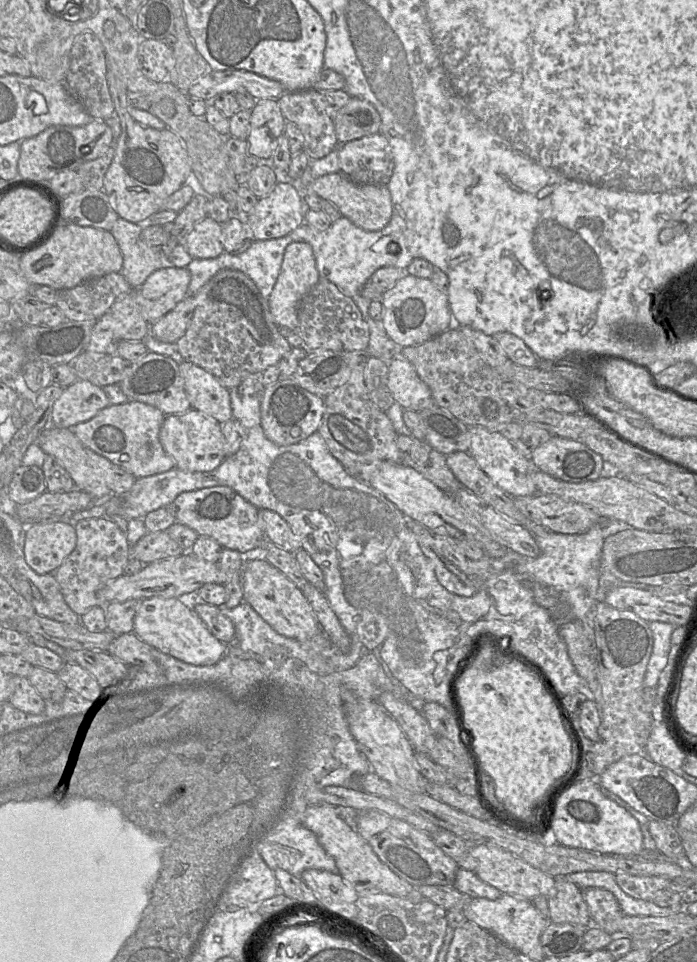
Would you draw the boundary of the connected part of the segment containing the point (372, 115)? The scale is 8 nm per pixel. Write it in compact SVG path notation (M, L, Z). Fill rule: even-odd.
M352 97L337 115L333 116L333 121L338 145L377 134L381 128L381 118L376 108L356 97Z

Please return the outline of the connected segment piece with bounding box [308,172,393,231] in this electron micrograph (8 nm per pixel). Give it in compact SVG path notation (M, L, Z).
M338 172L315 178L308 188L321 198L333 203L343 217L348 218L353 224L363 230L381 230L391 220L393 203L390 190L386 185L356 183L341 172Z

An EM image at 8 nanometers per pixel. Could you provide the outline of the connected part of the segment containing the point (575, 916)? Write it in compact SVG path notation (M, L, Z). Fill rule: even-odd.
M556 878L556 883L548 896L548 920L557 924L570 923L591 926L588 906L582 889L566 878Z

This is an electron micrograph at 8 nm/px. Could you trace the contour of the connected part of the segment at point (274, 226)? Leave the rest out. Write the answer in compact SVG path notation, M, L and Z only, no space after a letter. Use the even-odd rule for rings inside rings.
M278 182L274 190L248 215L247 224L255 241L276 239L288 235L304 223L308 208L302 191L291 183Z

